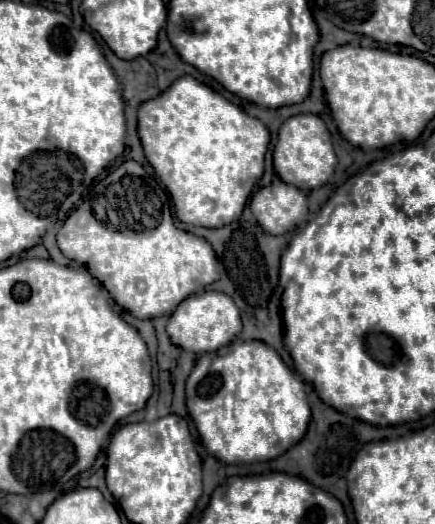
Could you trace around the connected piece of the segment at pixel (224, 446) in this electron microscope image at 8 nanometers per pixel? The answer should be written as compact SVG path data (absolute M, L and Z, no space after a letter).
M233 341L221 351L201 355L187 377L185 391L187 411L197 425L201 443L223 463L255 463L275 459L301 441L311 420L303 379L295 375L283 363L279 353L263 341Z

